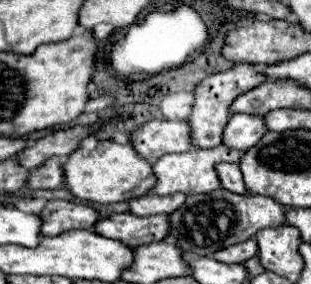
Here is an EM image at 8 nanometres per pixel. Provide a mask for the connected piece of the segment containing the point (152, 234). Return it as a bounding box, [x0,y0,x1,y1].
[95,212,171,248]

